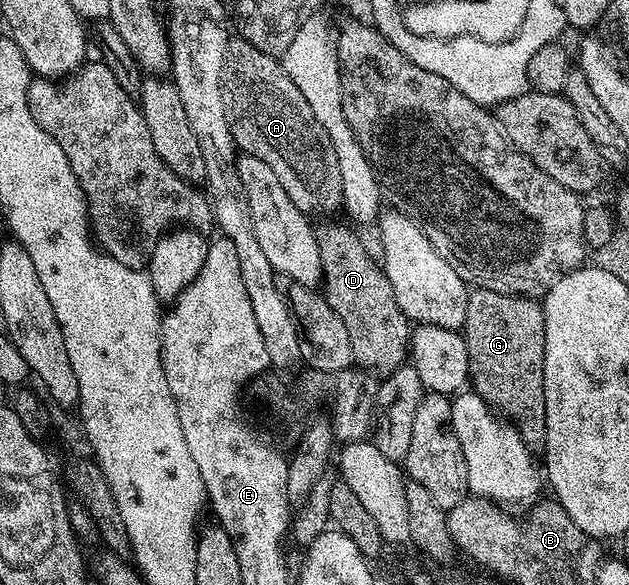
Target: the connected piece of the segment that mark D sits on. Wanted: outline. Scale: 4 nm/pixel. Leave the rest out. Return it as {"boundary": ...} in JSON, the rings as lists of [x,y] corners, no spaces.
{"boundary":[[[326,219],[323,225],[315,224],[314,238],[316,247],[320,251],[320,263],[322,264],[322,279],[320,282],[320,292],[324,298],[324,304],[332,307],[336,315],[344,322],[344,327],[348,327],[348,343],[352,343],[352,355],[355,362],[363,370],[385,375],[396,371],[407,360],[410,334],[412,332],[411,322],[400,311],[400,307],[394,298],[392,283],[388,283],[386,270],[382,268],[377,260],[370,258],[370,253],[366,250],[366,245],[349,229],[349,224],[341,225],[338,221]]]}

